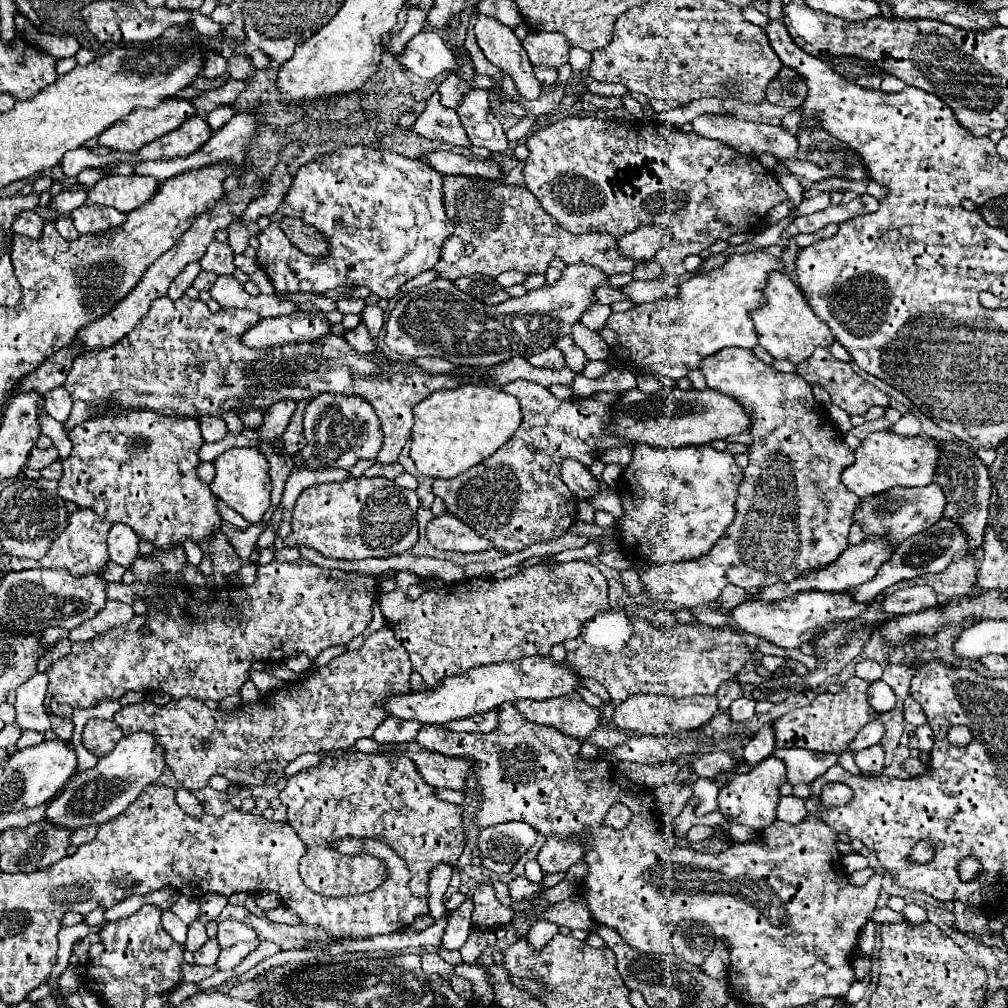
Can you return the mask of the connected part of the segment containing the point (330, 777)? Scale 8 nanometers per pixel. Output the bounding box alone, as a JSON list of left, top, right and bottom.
[280,753,464,897]

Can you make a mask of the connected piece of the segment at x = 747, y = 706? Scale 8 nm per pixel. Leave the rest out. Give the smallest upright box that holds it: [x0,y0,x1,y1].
[720,697,756,723]

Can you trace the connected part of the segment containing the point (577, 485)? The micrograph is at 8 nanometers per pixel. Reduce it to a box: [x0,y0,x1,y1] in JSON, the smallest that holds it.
[562,461,598,501]

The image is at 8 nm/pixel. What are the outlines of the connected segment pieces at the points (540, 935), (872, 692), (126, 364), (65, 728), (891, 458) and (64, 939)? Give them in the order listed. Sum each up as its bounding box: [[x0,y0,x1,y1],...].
[[528,921,560,949],[868,681,896,713],[64,295,472,463],[44,696,74,741],[842,431,940,499],[46,923,92,995]]

